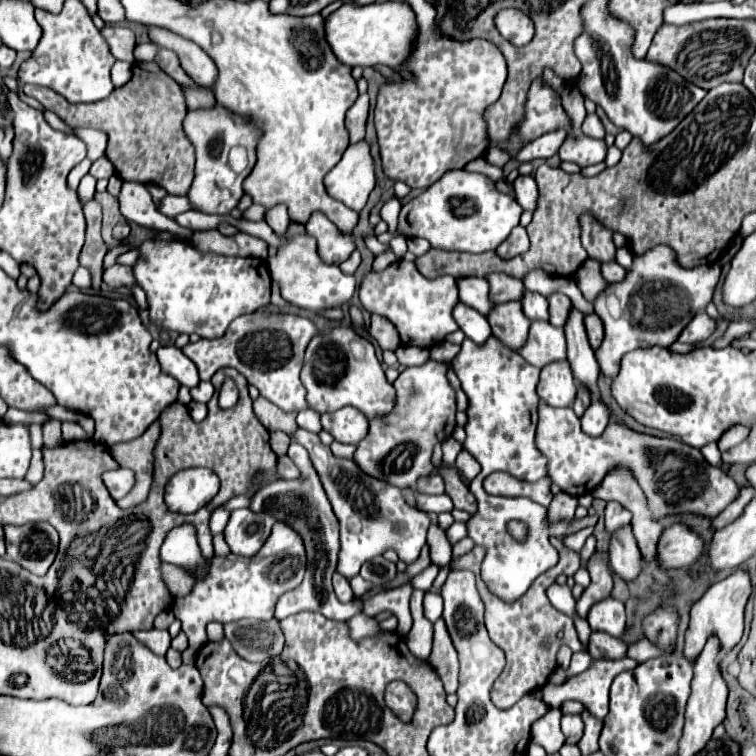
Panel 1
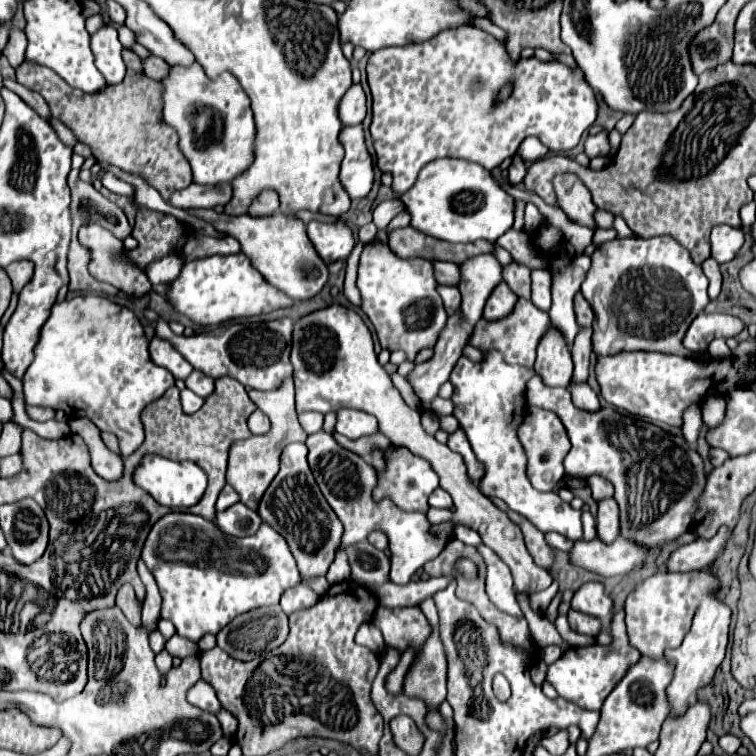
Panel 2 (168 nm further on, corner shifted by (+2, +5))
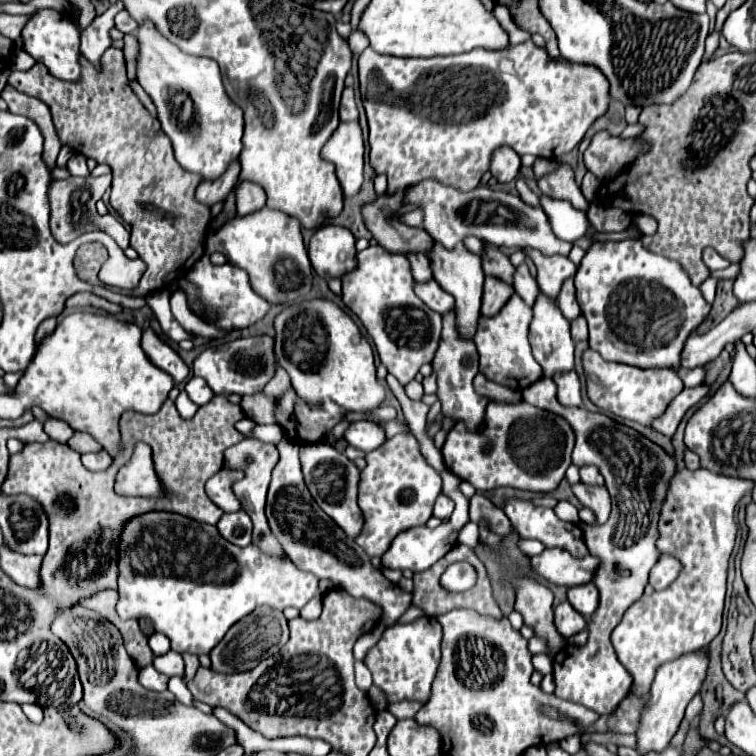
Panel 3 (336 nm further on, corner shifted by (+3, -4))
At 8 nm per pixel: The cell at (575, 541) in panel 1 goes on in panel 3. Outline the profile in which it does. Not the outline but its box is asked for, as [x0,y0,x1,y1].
[519,539,545,557]

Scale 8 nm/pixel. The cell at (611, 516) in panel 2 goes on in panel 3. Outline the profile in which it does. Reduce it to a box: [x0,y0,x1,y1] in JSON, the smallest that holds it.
[571,485,611,525]

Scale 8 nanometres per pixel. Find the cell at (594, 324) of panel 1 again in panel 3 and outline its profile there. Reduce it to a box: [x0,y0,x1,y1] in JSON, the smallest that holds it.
[557,281,581,321]

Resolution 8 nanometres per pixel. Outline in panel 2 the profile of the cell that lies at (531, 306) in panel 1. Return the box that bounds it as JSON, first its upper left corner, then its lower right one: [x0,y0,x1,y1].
[504,262,530,298]

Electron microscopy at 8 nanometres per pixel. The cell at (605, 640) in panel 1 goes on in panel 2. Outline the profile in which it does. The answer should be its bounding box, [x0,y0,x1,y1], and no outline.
[568,610,602,636]

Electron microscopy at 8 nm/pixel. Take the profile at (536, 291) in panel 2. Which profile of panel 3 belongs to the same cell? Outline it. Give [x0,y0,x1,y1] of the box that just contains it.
[515,263,539,307]

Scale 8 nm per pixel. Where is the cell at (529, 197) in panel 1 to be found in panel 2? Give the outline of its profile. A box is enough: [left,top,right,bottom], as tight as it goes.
[508,154,526,184]

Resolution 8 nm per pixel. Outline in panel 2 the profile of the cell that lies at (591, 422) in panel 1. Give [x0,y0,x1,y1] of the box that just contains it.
[568,384,600,412]

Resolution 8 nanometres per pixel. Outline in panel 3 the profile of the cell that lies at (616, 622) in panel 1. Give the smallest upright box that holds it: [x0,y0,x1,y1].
[567,585,599,617]

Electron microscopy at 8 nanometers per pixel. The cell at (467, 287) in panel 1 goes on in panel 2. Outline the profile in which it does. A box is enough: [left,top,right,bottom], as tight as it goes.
[432,260,460,286]

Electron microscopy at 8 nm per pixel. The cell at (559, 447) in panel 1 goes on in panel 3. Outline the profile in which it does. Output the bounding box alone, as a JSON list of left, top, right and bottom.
[523,377,677,715]

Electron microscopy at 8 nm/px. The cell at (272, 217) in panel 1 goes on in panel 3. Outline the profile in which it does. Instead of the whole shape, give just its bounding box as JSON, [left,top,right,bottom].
[235,181,267,215]

